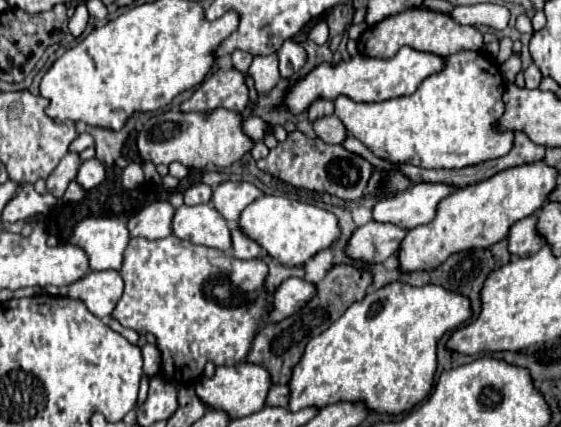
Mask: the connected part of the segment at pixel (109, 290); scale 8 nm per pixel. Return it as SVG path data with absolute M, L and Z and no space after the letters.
M102 270L102 272L90 272L82 280L58 288L58 286L46 286L46 292L52 296L70 296L82 300L88 310L98 318L108 318L120 300L124 292L124 280L116 270Z

